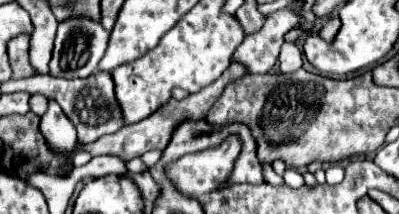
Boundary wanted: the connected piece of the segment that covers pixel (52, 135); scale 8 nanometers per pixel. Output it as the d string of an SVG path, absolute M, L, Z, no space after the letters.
M48 99L48 109L40 119L40 131L46 137L48 145L56 151L56 159L52 161L52 167L46 173L60 173L60 163L64 163L64 155L76 147L76 131L70 119L64 115L64 111L56 105L54 99Z

